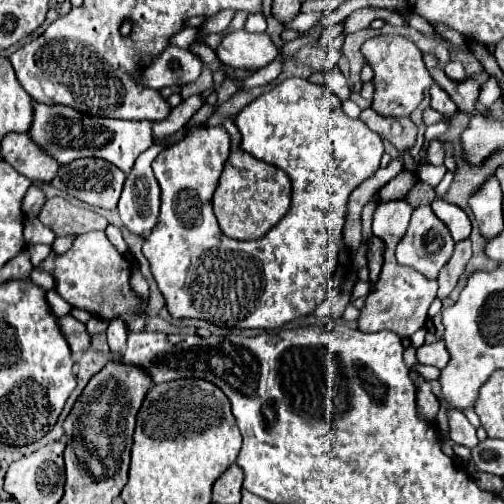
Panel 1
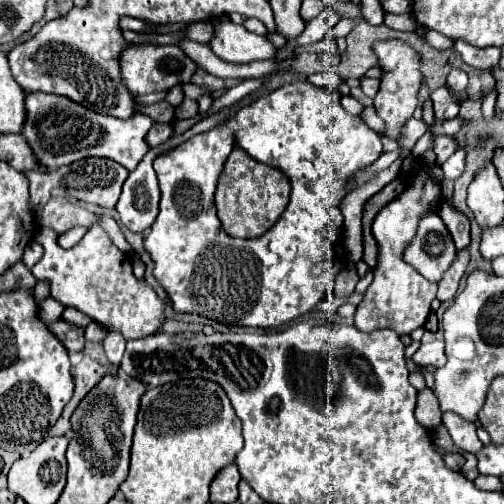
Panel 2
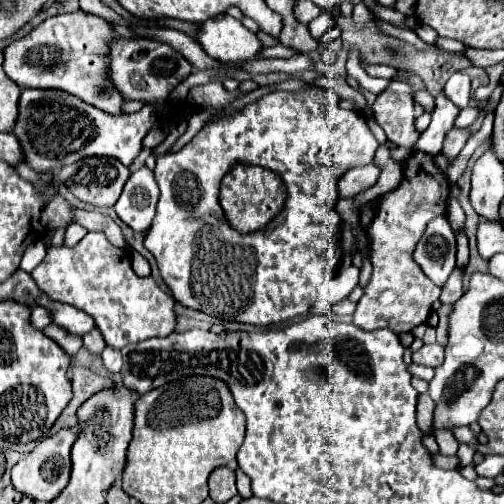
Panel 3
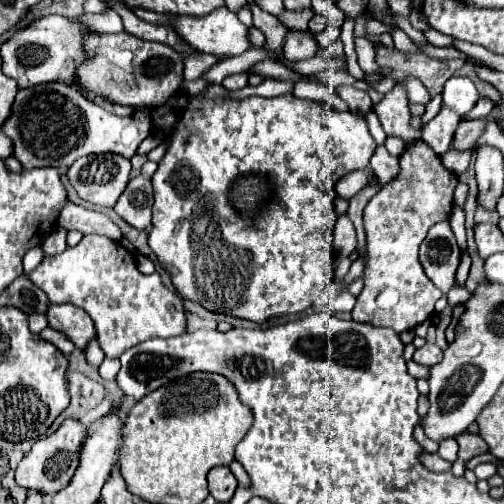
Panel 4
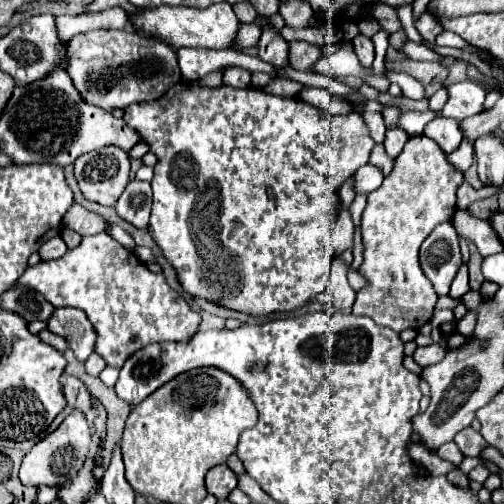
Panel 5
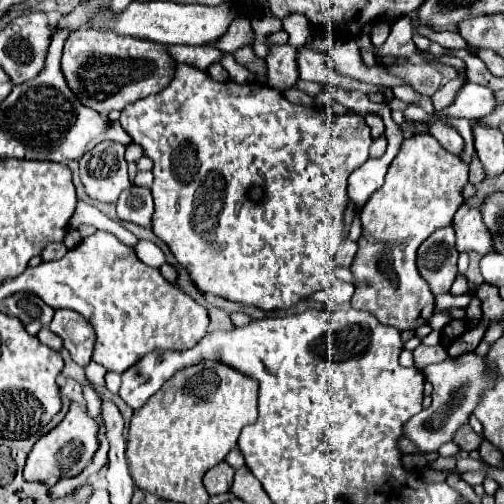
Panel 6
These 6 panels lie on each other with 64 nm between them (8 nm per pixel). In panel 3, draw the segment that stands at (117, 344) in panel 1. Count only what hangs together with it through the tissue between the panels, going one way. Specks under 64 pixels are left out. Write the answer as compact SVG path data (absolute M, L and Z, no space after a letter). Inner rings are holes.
M106 346L106 350L102 352L102 362L104 362L104 368L110 372L110 374L118 374L120 368L122 368L122 356L118 350L112 350Z

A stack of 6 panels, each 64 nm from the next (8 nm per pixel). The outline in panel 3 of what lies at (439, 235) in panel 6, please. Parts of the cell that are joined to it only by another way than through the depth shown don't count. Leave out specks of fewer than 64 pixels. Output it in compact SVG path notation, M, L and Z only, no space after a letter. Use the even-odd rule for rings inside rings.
M436 218L428 224L414 250L414 260L434 284L440 288L446 284L456 268L456 236L446 218Z

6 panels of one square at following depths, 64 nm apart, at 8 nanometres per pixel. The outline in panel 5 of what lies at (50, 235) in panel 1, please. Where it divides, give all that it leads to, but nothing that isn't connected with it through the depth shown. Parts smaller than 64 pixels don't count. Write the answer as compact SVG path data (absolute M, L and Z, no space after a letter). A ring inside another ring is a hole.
M100 232L82 238L82 242L68 250L62 258L58 260L48 260L48 262L38 262L36 266L26 268L26 272L14 282L16 286L28 286L36 292L40 292L54 308L64 308L64 306L74 306L86 312L88 320L92 322L98 340L96 340L96 354L114 368L122 368L134 352L142 350L146 344L152 342L188 342L198 334L198 326L202 322L202 316L198 310L194 310L182 294L172 290L166 284L164 274L154 274L148 270L148 266L132 252L126 250L122 244L118 244L110 234Z

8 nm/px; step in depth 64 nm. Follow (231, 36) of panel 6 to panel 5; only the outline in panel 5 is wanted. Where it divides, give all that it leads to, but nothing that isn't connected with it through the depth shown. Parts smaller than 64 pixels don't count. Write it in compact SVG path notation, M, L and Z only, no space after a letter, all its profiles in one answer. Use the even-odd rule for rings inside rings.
M240 24L234 48L244 50L244 48L250 48L250 46L256 46L258 40L260 40L260 28L256 24Z

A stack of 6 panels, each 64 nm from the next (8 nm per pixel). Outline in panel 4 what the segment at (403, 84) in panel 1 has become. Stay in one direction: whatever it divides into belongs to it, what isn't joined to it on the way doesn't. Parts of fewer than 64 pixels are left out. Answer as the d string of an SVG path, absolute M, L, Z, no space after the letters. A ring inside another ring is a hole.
M396 84L396 88L388 92L380 104L374 106L374 112L378 114L380 124L388 136L398 136L406 144L420 138L420 132L410 126L408 98L406 90L400 84Z

